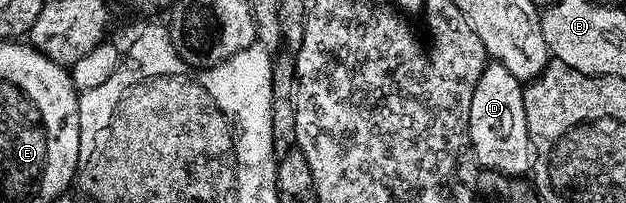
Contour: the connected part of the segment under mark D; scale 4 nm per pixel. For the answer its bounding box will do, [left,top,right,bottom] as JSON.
[470,62,532,177]

